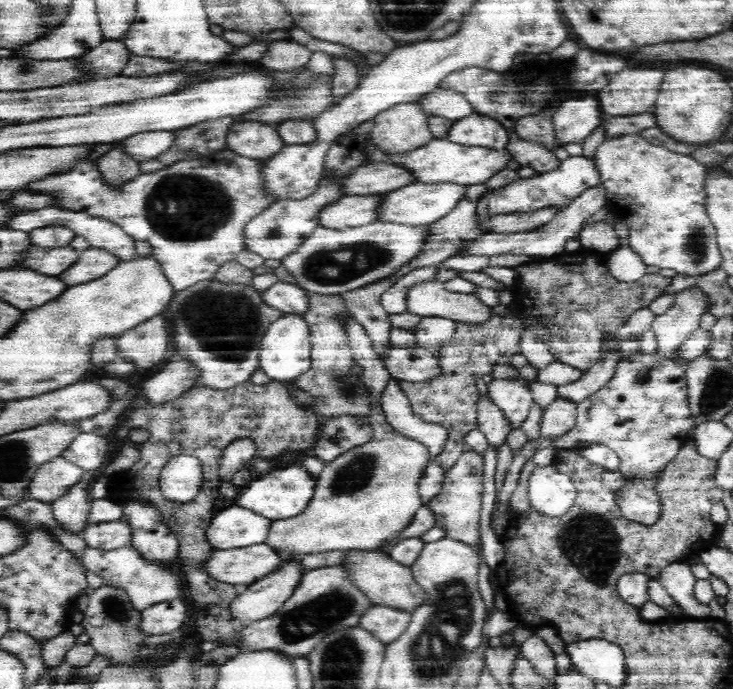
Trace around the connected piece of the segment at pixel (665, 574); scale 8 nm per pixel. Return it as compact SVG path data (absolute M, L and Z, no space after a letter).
M686 560L669 564L660 572L659 581L665 590L684 609L685 618L709 619L712 610L708 605L702 605L694 599L694 585L697 581L690 564Z

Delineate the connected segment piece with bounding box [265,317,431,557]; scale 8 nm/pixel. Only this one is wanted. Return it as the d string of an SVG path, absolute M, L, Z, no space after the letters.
M346 317L345 331L353 357L362 368L360 381L370 393L368 425L372 427L373 437L325 463L316 477L313 497L300 514L271 522L265 543L274 550L288 551L294 557L330 550L375 550L400 534L424 504L418 480L431 461L428 447L400 434L386 422L381 397L392 376L374 352L360 322Z

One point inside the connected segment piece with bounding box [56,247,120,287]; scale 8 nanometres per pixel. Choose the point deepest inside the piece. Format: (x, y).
(93, 263)

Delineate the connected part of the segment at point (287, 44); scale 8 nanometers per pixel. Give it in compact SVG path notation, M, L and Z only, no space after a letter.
M291 38L272 41L258 64L268 70L294 70L309 63L313 52Z

